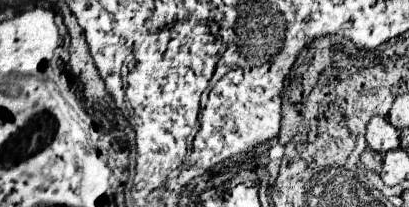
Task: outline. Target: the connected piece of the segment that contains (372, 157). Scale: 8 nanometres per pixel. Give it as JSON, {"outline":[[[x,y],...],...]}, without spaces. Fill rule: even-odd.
{"outline":[[[367,147],[363,153],[361,153],[361,161],[363,165],[369,169],[369,171],[381,171],[381,163],[383,163],[383,153],[377,153],[373,151],[371,147]]]}

